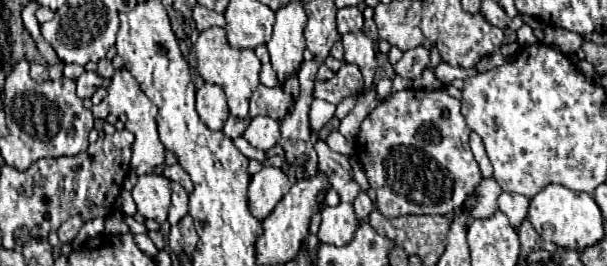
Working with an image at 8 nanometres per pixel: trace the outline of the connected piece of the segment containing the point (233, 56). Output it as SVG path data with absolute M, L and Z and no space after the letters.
M209 27L209 29L199 33L199 39L195 43L195 53L197 53L197 71L205 79L205 83L221 85L225 95L227 95L231 115L247 119L249 97L259 87L261 61L257 59L255 51L253 49L233 49L227 41L225 29Z

